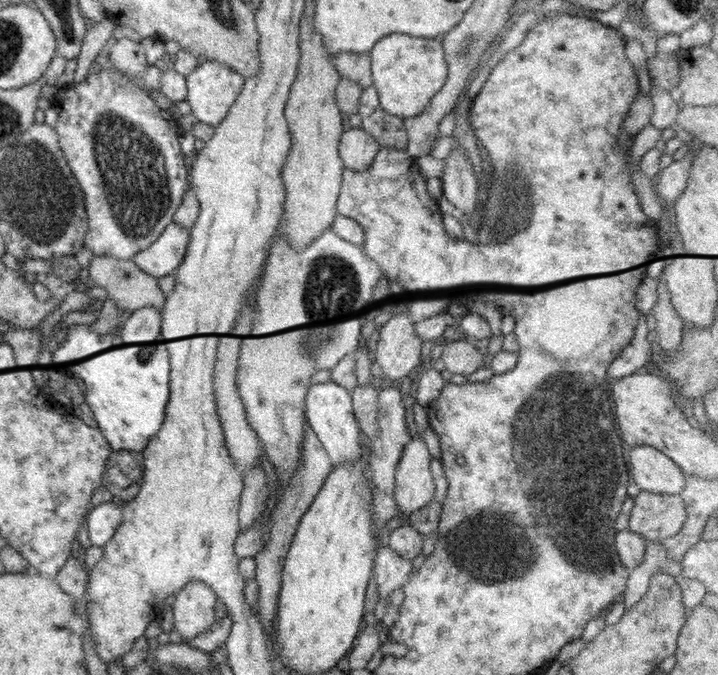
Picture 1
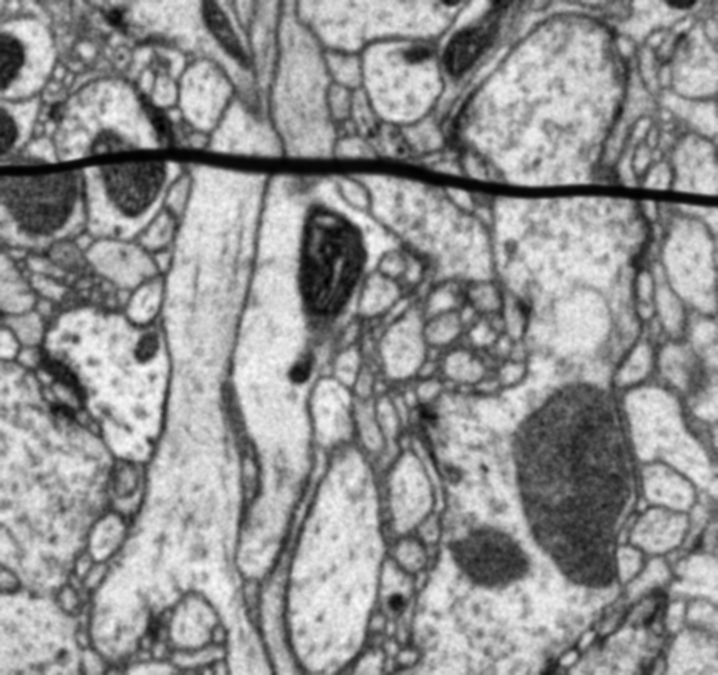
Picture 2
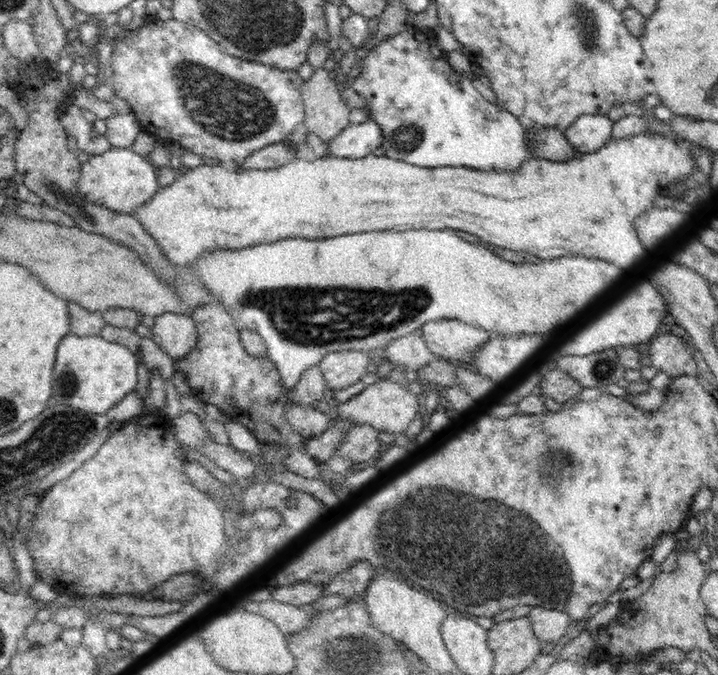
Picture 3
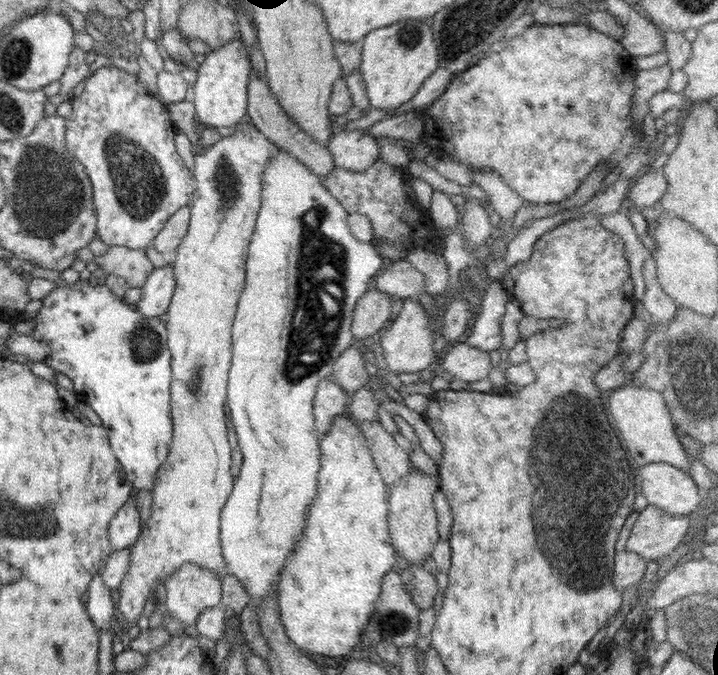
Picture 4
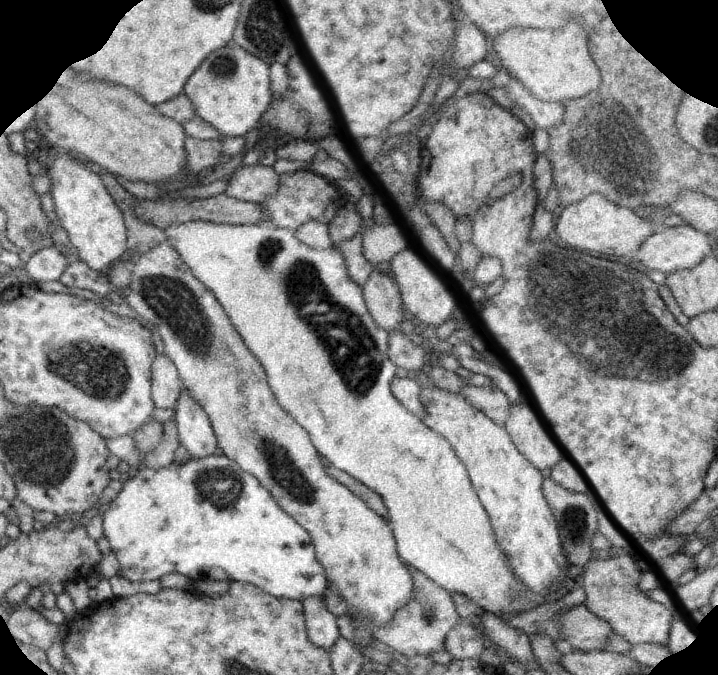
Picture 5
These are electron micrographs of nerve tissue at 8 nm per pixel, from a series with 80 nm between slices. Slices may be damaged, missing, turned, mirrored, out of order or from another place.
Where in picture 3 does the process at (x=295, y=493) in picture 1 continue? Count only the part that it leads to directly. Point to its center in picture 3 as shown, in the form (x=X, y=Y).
(x=688, y=298)

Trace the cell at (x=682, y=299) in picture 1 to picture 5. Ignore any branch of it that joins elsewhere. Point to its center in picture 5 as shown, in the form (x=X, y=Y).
(x=555, y=65)

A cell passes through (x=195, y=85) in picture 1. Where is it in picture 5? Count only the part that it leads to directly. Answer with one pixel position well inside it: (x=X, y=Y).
(x=85, y=207)

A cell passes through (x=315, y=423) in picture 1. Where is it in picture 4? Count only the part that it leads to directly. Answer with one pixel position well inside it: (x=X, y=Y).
(x=329, y=402)

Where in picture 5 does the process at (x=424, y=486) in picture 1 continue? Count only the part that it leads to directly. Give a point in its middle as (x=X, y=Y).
(x=533, y=437)

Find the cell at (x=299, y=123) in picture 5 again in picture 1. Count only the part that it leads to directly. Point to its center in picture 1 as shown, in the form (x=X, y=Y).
(x=562, y=242)

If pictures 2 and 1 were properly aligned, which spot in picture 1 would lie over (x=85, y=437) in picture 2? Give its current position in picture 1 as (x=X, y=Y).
(x=84, y=430)

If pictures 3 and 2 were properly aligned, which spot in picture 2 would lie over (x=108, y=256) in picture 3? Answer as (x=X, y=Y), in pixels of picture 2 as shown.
(x=279, y=85)

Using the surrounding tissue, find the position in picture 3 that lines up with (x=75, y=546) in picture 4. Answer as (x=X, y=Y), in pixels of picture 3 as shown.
(x=604, y=86)

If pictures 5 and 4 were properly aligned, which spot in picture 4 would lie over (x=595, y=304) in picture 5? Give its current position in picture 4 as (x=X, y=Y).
(x=583, y=478)

